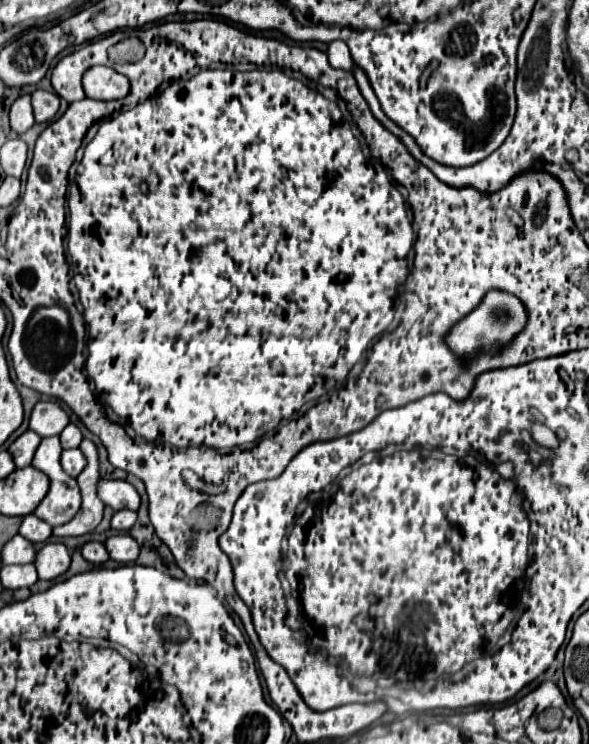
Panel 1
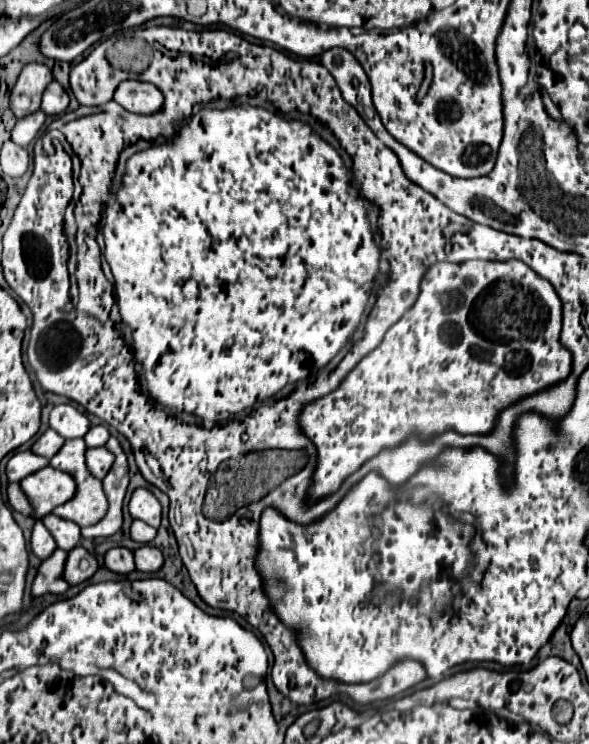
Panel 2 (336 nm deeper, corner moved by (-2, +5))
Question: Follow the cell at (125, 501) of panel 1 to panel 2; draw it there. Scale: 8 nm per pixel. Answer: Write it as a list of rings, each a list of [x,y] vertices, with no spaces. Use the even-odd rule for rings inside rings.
[[[137,488],[131,494],[129,512],[131,512],[133,518],[139,518],[139,520],[151,524],[153,528],[159,528],[159,522],[161,522],[161,504],[159,504],[159,500],[147,488]]]

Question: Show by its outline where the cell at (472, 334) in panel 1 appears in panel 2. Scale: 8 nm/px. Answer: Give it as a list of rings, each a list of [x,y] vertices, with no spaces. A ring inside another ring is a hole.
[[[469,260],[469,262],[461,262],[461,264],[449,264],[449,262],[433,264],[423,276],[421,294],[419,294],[417,302],[413,304],[413,308],[409,312],[405,312],[405,316],[399,322],[395,322],[387,330],[383,342],[351,370],[351,374],[343,380],[343,384],[335,392],[305,406],[305,410],[299,418],[299,424],[301,424],[303,432],[307,434],[307,438],[317,446],[317,452],[319,452],[319,464],[317,464],[317,470],[313,476],[313,488],[309,490],[309,498],[317,500],[317,496],[327,496],[327,494],[335,492],[351,472],[355,472],[365,460],[373,458],[381,448],[391,448],[391,446],[403,442],[413,432],[419,432],[419,434],[425,432],[423,424],[427,424],[427,434],[423,434],[421,438],[427,438],[445,428],[455,428],[461,434],[485,434],[489,428],[493,428],[493,420],[501,408],[505,408],[507,404],[511,404],[523,396],[529,396],[541,388],[547,388],[547,386],[555,384],[557,380],[563,380],[569,374],[571,352],[567,352],[567,348],[563,348],[559,344],[559,332],[561,332],[561,300],[559,300],[557,292],[553,290],[553,286],[547,280],[539,278],[523,262],[519,262],[519,260],[507,260],[507,262]],[[429,424],[447,424],[447,426],[443,426],[439,430]],[[431,428],[433,428],[433,432],[431,432]]]

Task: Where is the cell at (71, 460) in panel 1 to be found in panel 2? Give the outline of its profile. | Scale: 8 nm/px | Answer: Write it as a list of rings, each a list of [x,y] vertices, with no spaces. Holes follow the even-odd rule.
[[[89,448],[85,452],[85,462],[87,462],[87,468],[89,472],[95,476],[95,478],[103,478],[111,464],[113,464],[113,454],[107,450],[107,448]]]

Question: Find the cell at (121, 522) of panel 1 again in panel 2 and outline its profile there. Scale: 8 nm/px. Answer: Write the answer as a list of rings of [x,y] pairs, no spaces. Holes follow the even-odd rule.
[[[133,520],[131,524],[131,540],[139,542],[139,544],[149,544],[155,538],[157,530],[149,524],[145,524],[143,520]]]

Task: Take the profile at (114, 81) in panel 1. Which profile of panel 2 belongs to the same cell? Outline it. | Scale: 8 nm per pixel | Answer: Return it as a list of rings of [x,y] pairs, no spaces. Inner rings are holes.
[[[125,80],[117,86],[113,100],[135,114],[153,114],[161,108],[163,96],[157,86],[141,80]]]

